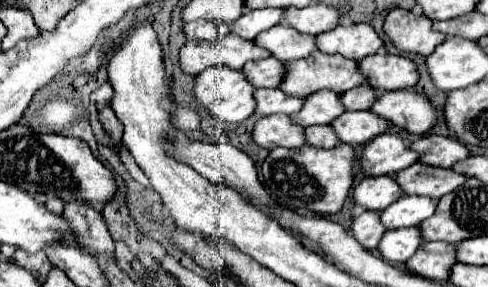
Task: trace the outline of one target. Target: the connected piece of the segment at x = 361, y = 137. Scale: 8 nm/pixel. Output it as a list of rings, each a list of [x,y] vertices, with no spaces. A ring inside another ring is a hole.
[[[356,111],[356,113],[342,113],[340,117],[336,117],[330,127],[334,129],[336,137],[342,143],[368,143],[374,137],[378,137],[380,133],[386,131],[386,127],[390,127],[388,121],[380,119],[378,115],[372,115],[372,111]]]

